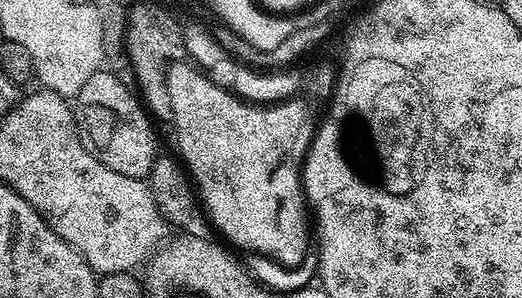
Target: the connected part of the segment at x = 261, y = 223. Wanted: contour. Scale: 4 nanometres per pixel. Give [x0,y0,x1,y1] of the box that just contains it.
[168,60,316,265]

